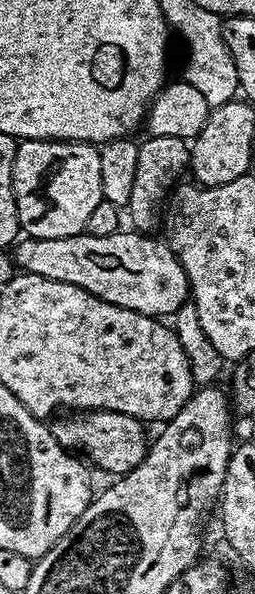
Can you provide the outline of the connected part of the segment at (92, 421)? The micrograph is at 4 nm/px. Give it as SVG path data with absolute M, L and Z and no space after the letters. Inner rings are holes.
M83 411L66 416L66 419L54 418L54 423L48 424L55 441L59 441L66 451L84 457L94 468L97 466L99 470L106 471L109 477L120 477L135 469L149 451L151 439L145 436L146 424L127 413Z

